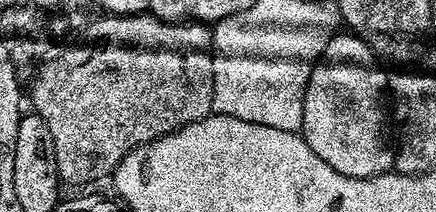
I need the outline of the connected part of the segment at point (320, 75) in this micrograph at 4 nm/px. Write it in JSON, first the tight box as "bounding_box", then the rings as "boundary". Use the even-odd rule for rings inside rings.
{"bounding_box":[302,31,396,177],"boundary":[[[351,31],[337,32],[330,39],[324,56],[312,68],[302,103],[302,136],[304,142],[322,159],[330,163],[334,171],[351,177],[377,177],[389,172],[396,160],[396,150],[390,137],[390,117],[386,112],[386,94],[390,89],[390,77],[379,65],[377,54],[360,37]]]}

